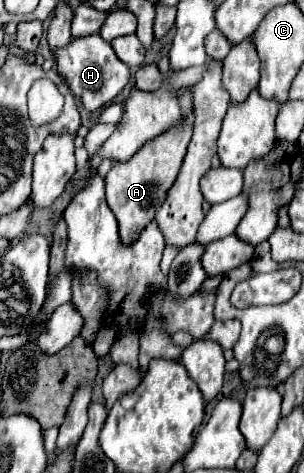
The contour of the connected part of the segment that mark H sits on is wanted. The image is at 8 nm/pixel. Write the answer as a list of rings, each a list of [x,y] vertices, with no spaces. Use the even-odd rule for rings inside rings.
[[[101,35],[71,39],[69,47],[55,51],[55,61],[57,71],[67,81],[71,93],[81,101],[81,105],[89,113],[105,107],[115,95],[123,91],[123,87],[131,79],[131,69],[123,61],[119,61],[113,47],[105,39],[101,39]]]

